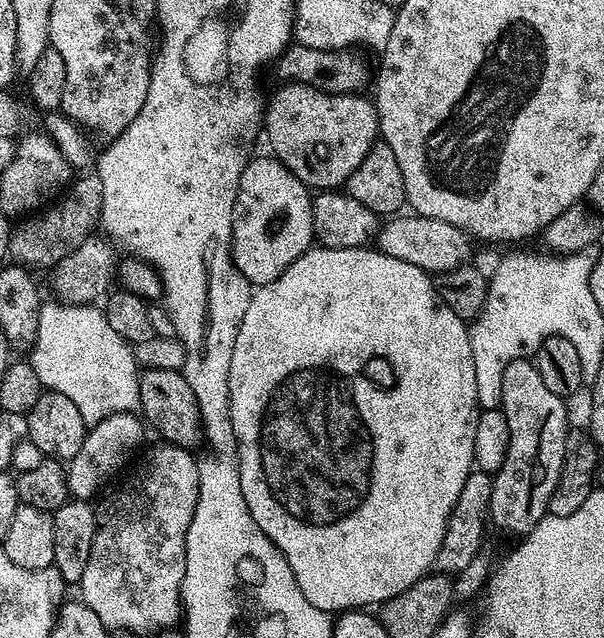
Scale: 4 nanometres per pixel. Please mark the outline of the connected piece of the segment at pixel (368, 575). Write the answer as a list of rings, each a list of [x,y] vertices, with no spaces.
[[[317,246],[306,250],[275,281],[268,282],[266,286],[256,287],[252,291],[247,304],[247,312],[243,316],[243,324],[239,324],[239,332],[235,336],[235,352],[231,352],[229,395],[231,396],[233,431],[237,437],[235,453],[237,455],[237,467],[239,468],[239,480],[243,488],[243,500],[247,500],[247,508],[251,512],[255,524],[259,524],[259,528],[273,541],[275,548],[279,548],[279,552],[287,560],[303,596],[307,596],[307,600],[311,600],[311,604],[315,604],[315,608],[326,612],[373,608],[369,606],[377,608],[382,603],[399,596],[405,589],[410,588],[416,581],[434,569],[437,553],[445,539],[445,529],[449,523],[449,517],[453,514],[455,504],[459,500],[459,492],[463,492],[463,484],[467,480],[470,470],[474,469],[475,424],[477,423],[479,407],[477,405],[477,389],[475,388],[475,360],[469,343],[469,331],[462,318],[455,316],[455,312],[451,312],[451,308],[447,308],[447,304],[443,304],[443,300],[437,293],[434,279],[430,275],[426,274],[424,270],[415,268],[415,264],[403,264],[403,260],[395,260],[376,248],[362,248],[360,246],[327,248],[326,246]]]

